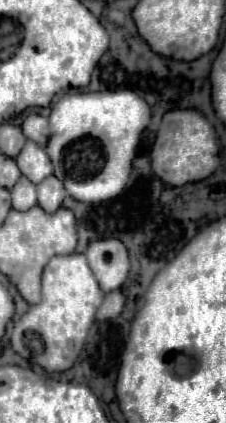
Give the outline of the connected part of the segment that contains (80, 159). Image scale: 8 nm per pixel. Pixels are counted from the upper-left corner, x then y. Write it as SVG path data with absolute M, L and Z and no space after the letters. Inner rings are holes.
M104 90L62 96L50 114L50 138L46 152L54 164L54 176L64 182L70 196L80 202L100 202L124 192L140 134L150 124L150 106L132 90Z

